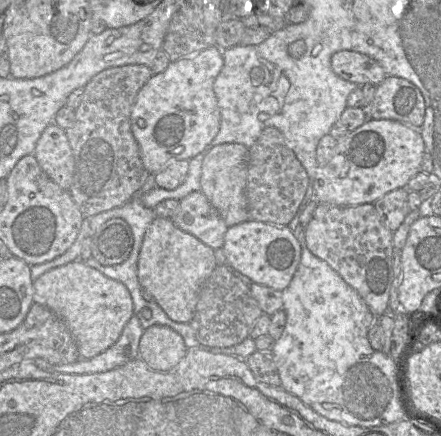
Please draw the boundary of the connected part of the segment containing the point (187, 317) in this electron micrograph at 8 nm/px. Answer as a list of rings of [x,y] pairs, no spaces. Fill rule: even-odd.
[[[155,217],[143,239],[137,263],[142,291],[152,296],[167,316],[176,322],[190,323],[199,291],[217,265],[214,249],[178,228],[169,217]]]

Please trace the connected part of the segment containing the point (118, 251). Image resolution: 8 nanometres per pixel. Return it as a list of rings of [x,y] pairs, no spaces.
[[[112,218],[112,219],[107,220],[95,233],[90,233],[90,227],[89,227],[89,237],[91,239],[92,257],[95,260],[97,260],[101,265],[104,265],[104,266],[113,266],[113,265],[121,264],[129,257],[131,250],[133,248],[133,233],[132,233],[131,227],[125,220],[121,218]]]

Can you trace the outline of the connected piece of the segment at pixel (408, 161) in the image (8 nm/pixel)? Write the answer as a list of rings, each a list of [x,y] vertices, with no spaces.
[[[368,118],[360,127],[337,139],[330,160],[317,166],[314,199],[336,206],[374,204],[388,192],[406,188],[409,180],[421,171],[424,152],[419,129],[397,120]]]

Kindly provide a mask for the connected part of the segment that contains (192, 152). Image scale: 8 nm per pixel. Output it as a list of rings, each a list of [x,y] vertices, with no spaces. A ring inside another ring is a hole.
[[[213,45],[193,56],[171,61],[164,71],[153,74],[140,89],[131,110],[131,129],[149,173],[156,174],[171,161],[193,158],[204,151],[216,136],[220,128],[220,110],[213,85],[223,65],[223,50]],[[179,146],[183,147],[183,151],[175,153]]]

